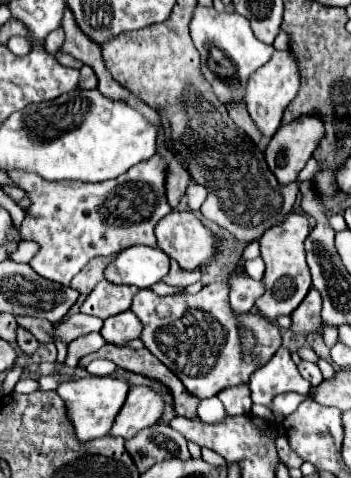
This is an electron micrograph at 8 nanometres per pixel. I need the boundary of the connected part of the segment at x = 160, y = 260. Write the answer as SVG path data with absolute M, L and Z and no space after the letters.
M128 247L124 249L104 271L112 283L134 285L138 289L150 289L154 283L168 275L170 259L156 247Z

